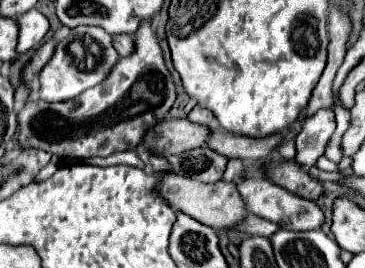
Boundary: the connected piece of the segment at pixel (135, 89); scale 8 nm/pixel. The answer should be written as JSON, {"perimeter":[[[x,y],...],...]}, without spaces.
{"perimeter":[[[142,21],[140,29],[136,29],[134,37],[134,51],[128,57],[120,57],[116,65],[110,69],[106,79],[98,83],[92,89],[86,89],[78,97],[62,103],[44,103],[44,101],[26,101],[26,105],[18,111],[18,143],[22,149],[42,149],[60,157],[108,157],[116,151],[132,151],[136,149],[146,131],[152,129],[156,123],[164,119],[164,115],[170,111],[170,107],[176,101],[176,85],[166,69],[162,49],[156,37],[156,31],[152,29],[152,21]]]}

